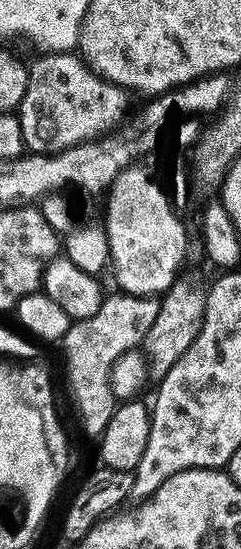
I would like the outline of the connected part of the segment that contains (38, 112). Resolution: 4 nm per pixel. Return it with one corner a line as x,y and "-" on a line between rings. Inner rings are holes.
51,51
46,55
39,55
35,62
30,62
25,99
21,99
17,110
26,148
33,153
54,155
71,149
74,145
81,145
84,141
93,141
110,134
111,125
117,124
127,113
127,97
129,98
128,90
97,76
78,52

